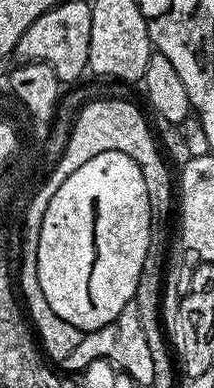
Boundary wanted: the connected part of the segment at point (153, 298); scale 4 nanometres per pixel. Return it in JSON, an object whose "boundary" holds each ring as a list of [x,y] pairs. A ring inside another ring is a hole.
{"boundary":[[[121,100],[92,101],[89,105],[84,105],[81,108],[73,124],[71,139],[67,143],[67,151],[63,151],[63,155],[57,158],[61,163],[61,165],[58,165],[57,173],[53,175],[53,179],[49,185],[46,185],[45,189],[42,190],[41,196],[37,197],[36,201],[33,201],[33,206],[29,211],[28,229],[25,231],[25,251],[19,255],[19,262],[21,262],[21,285],[19,281],[19,293],[23,298],[23,305],[27,310],[28,320],[35,330],[36,340],[39,342],[44,356],[50,362],[57,361],[57,363],[63,363],[67,359],[71,348],[71,340],[69,341],[71,322],[67,319],[59,319],[59,315],[55,311],[49,313],[51,303],[45,305],[47,298],[43,296],[43,287],[39,287],[39,271],[37,270],[39,227],[43,227],[43,215],[47,211],[47,203],[51,203],[51,195],[55,195],[55,191],[59,191],[63,179],[68,179],[73,172],[79,171],[79,167],[83,167],[83,163],[87,163],[87,159],[95,159],[95,155],[99,155],[103,151],[123,151],[123,155],[131,155],[131,159],[135,159],[139,171],[143,171],[143,179],[147,183],[147,199],[151,207],[151,239],[149,240],[147,259],[143,263],[143,271],[141,272],[141,288],[139,290],[139,305],[141,301],[141,309],[139,308],[140,316],[146,322],[152,323],[157,317],[157,308],[161,305],[161,276],[165,273],[165,244],[169,241],[169,212],[172,209],[174,212],[175,209],[175,177],[174,174],[173,177],[169,174],[169,167],[171,168],[170,162],[167,160],[166,154],[159,148],[159,141],[155,136],[154,130],[151,128],[150,119],[148,121],[131,102]]]}

